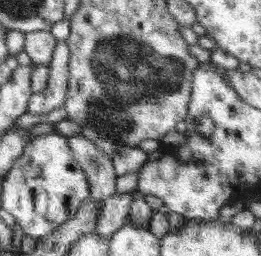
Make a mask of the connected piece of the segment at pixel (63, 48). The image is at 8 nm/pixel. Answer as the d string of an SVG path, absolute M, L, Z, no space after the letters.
M57 41L51 61L47 65L47 87L30 97L26 113L46 114L64 106L68 92L69 54L69 46L65 41Z

